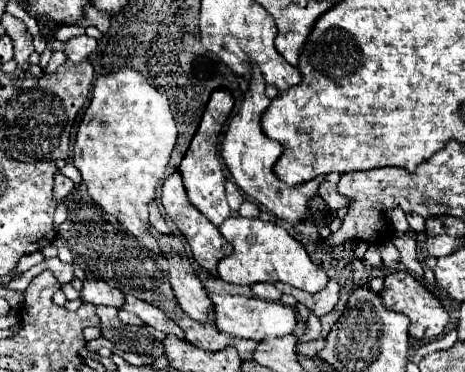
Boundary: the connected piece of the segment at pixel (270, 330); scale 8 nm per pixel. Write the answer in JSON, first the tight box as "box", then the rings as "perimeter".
{"box":[210,293,296,341],"perimeter":[[[210,293],[212,305],[214,305],[214,325],[218,331],[242,337],[242,339],[254,339],[262,341],[264,337],[282,337],[290,335],[296,327],[296,313],[292,307],[286,307],[282,303],[264,301],[264,299],[248,299],[248,297],[236,297],[228,293]]]}

